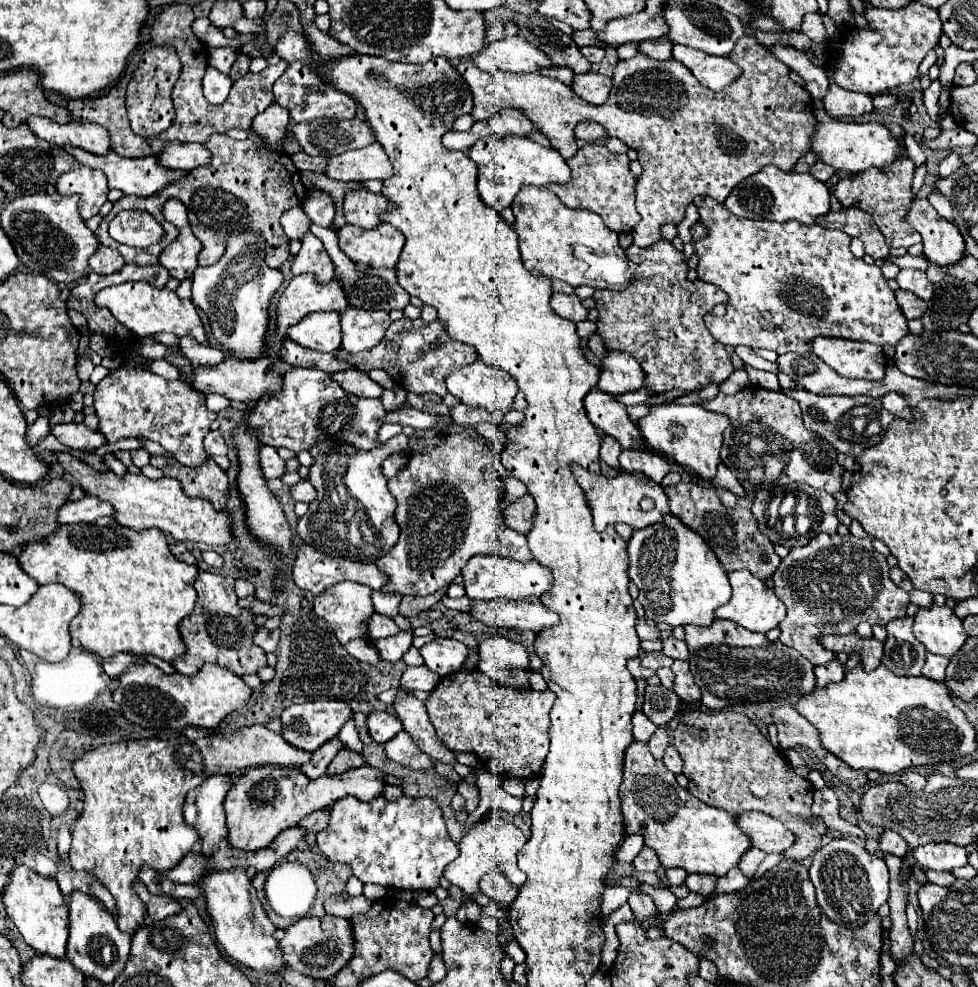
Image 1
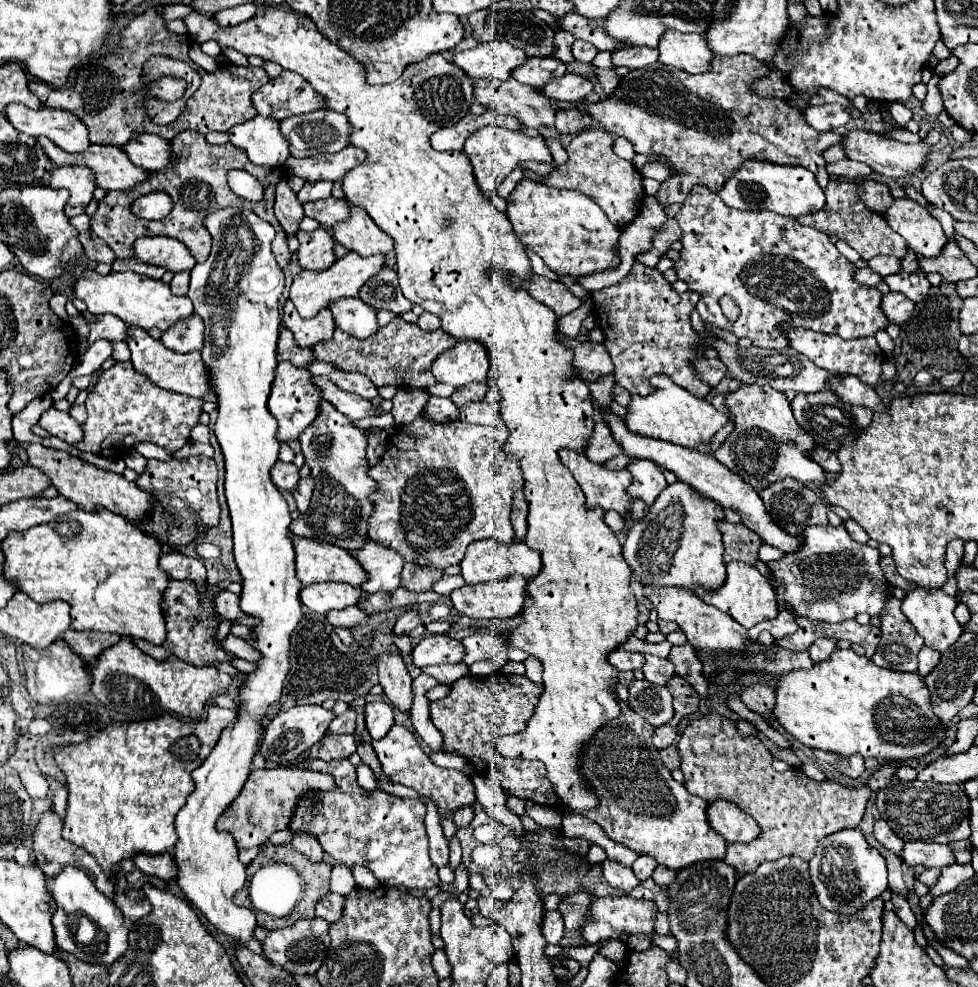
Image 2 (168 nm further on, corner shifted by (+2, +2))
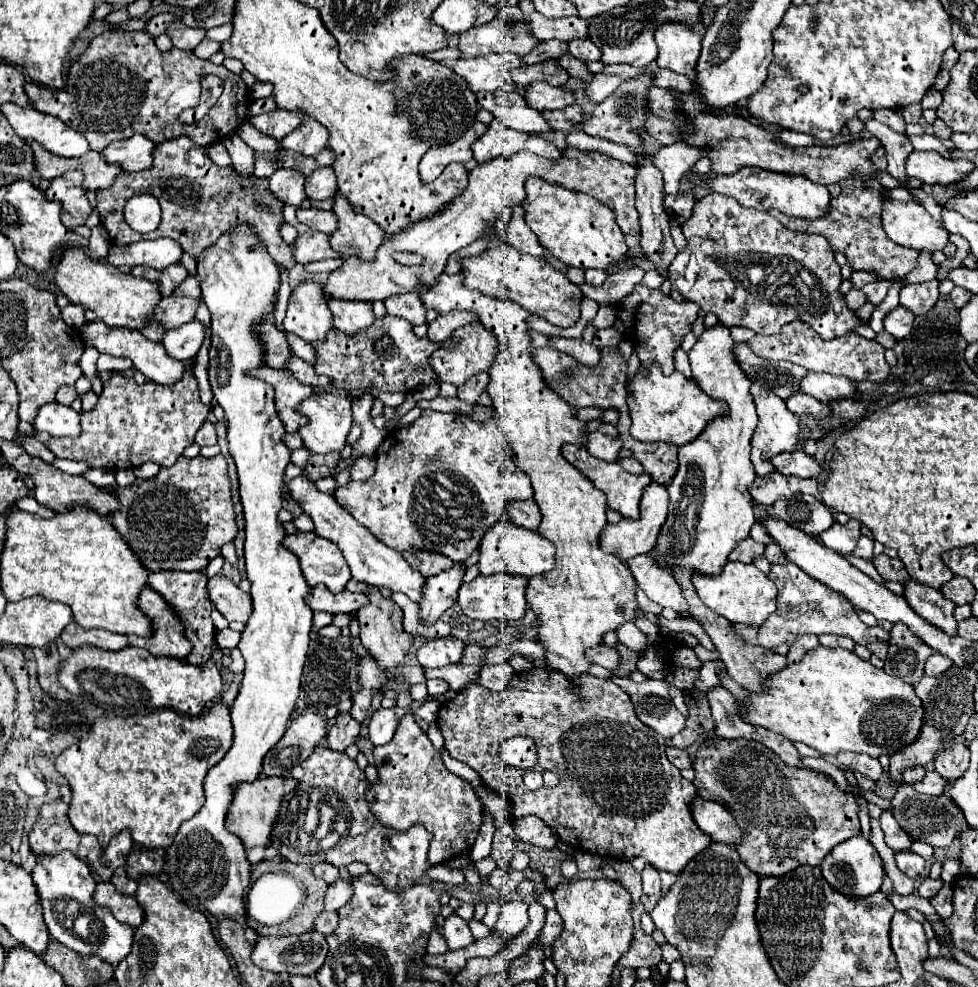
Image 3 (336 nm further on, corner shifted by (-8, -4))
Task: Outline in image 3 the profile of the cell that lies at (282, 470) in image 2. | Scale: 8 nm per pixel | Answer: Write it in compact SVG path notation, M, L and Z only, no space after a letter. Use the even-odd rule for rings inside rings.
M304 476L294 478L288 486L290 486L290 492L292 492L292 498L296 502L300 502L302 510L312 518L312 522L316 526L314 532L318 532L322 538L328 538L334 544L338 544L338 548L344 554L344 558L350 566L350 572L356 580L372 584L376 588L386 586L392 592L404 592L414 602L422 600L422 590L424 590L426 578L418 570L410 568L410 564L396 550L392 550L392 548L384 546L382 542L378 542L370 530L366 530L362 524L358 524L354 518L350 518L350 514L346 514L346 510L342 510L334 502L332 494L320 492L316 488L316 484L312 484Z

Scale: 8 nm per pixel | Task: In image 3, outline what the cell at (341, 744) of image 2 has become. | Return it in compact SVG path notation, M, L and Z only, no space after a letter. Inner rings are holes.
M338 712L336 724L328 730L328 746L332 750L346 750L346 746L356 742L360 724L350 716L350 712Z

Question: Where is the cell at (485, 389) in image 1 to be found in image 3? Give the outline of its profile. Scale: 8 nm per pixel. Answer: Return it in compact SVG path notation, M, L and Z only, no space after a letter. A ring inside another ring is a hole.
M472 322L462 328L456 328L450 334L450 338L446 338L440 344L440 348L430 356L430 366L440 382L452 382L452 384L460 386L462 382L466 382L466 378L470 378L482 370L490 370L494 356L496 356L494 334L490 334L490 330L486 330L480 322Z

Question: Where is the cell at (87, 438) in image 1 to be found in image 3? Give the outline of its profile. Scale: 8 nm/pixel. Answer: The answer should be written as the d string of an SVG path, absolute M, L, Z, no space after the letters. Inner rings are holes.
M50 402L38 410L32 426L38 432L48 432L50 436L78 436L80 434L80 414L70 406Z

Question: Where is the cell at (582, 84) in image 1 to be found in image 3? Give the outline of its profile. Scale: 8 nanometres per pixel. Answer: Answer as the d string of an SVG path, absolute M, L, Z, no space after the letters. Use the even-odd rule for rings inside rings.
M532 82L530 86L526 86L524 100L530 108L544 112L544 110L558 110L562 106L574 104L574 94L566 94L564 90L554 88L546 82Z

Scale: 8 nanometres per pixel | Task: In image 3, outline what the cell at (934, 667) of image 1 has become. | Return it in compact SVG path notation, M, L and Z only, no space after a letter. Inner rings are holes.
M934 652L934 654L928 656L928 660L926 660L926 668L924 668L924 670L926 670L928 676L938 676L938 674L946 672L950 666L952 666L950 658L946 658L946 656Z

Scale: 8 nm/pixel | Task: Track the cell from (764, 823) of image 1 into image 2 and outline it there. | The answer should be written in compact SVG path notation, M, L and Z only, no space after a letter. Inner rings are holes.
M716 800L708 806L708 820L728 842L752 842L762 834L762 828L756 826L750 814L726 800Z

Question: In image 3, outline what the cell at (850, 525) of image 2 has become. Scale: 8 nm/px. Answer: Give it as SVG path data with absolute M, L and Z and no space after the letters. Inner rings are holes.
M862 536L860 540L858 540L858 544L856 544L856 548L854 548L854 552L852 552L856 558L864 558L864 560L872 560L872 538L868 538L868 536Z

